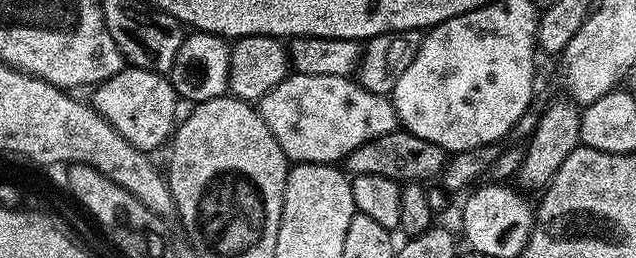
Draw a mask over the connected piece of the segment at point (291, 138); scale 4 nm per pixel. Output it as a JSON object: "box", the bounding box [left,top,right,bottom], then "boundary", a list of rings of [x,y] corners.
{"box":[259,71,399,165],"boundary":[[[294,71],[260,100],[259,111],[263,122],[267,122],[267,130],[275,134],[285,159],[293,164],[336,165],[355,146],[363,146],[363,142],[399,128],[392,99],[371,94],[348,76]]]}

